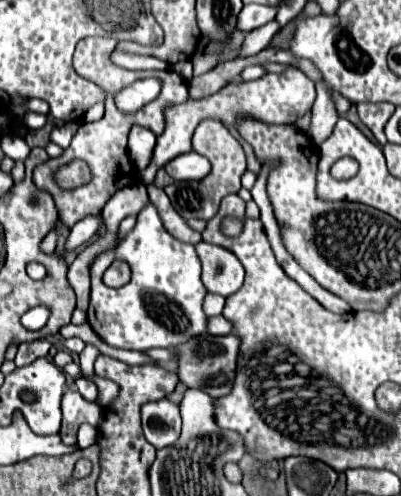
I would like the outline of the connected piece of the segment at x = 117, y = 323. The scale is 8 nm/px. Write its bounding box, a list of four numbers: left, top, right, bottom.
[88,204,206,350]

